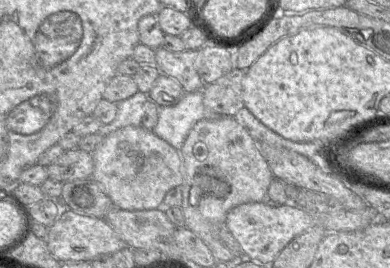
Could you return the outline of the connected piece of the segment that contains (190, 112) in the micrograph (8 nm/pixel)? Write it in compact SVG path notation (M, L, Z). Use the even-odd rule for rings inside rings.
M199 90L199 91L196 91L196 92L190 92L190 93L186 92L182 96L182 98L179 100L179 102L176 103L175 105L159 108L158 122L153 129L153 132L158 137L160 137L164 141L166 141L168 144L170 144L177 151L180 151L189 131L198 121L203 120L203 119L217 119L217 118L220 118L220 117L232 117L232 116L221 116L219 114L216 114L214 112L210 112L209 110L207 110L206 107L203 104L202 90Z

